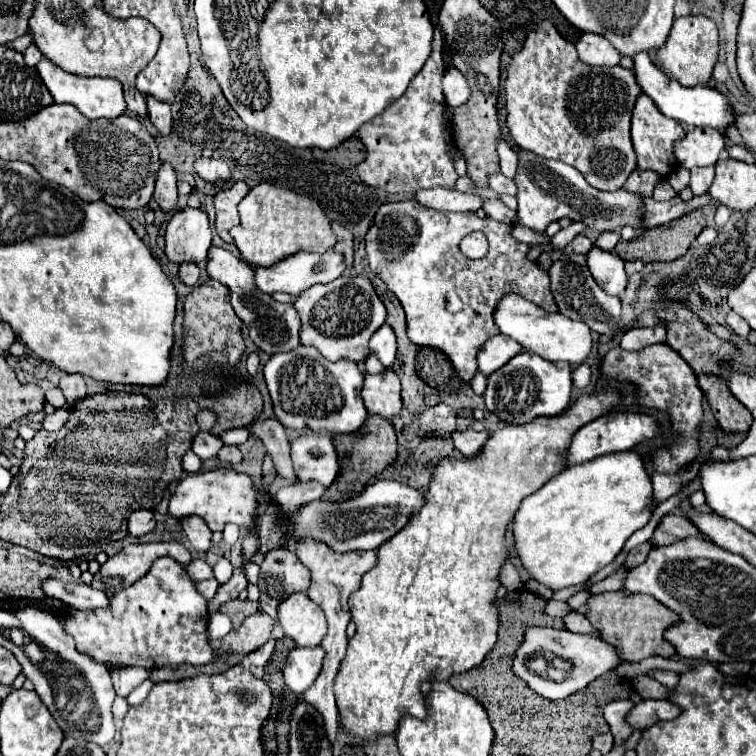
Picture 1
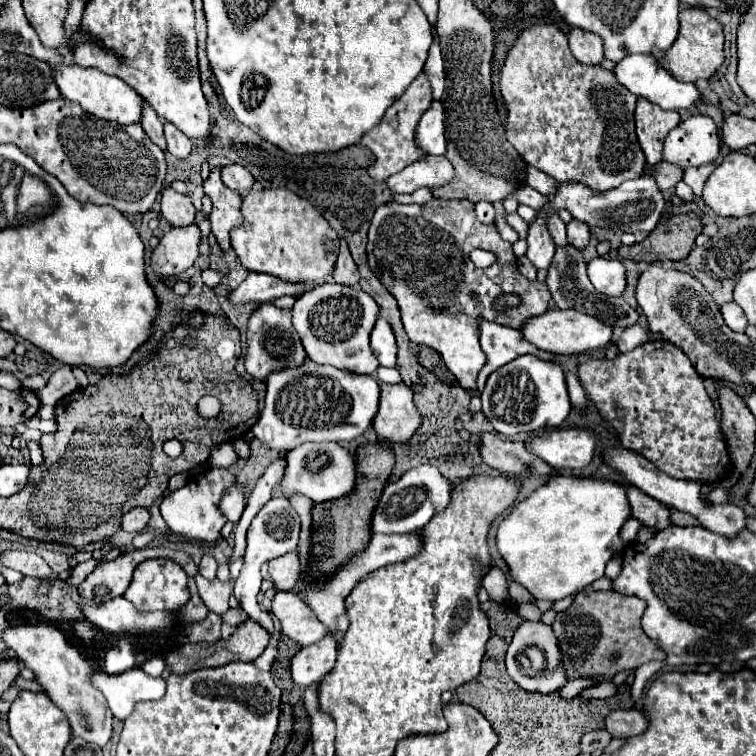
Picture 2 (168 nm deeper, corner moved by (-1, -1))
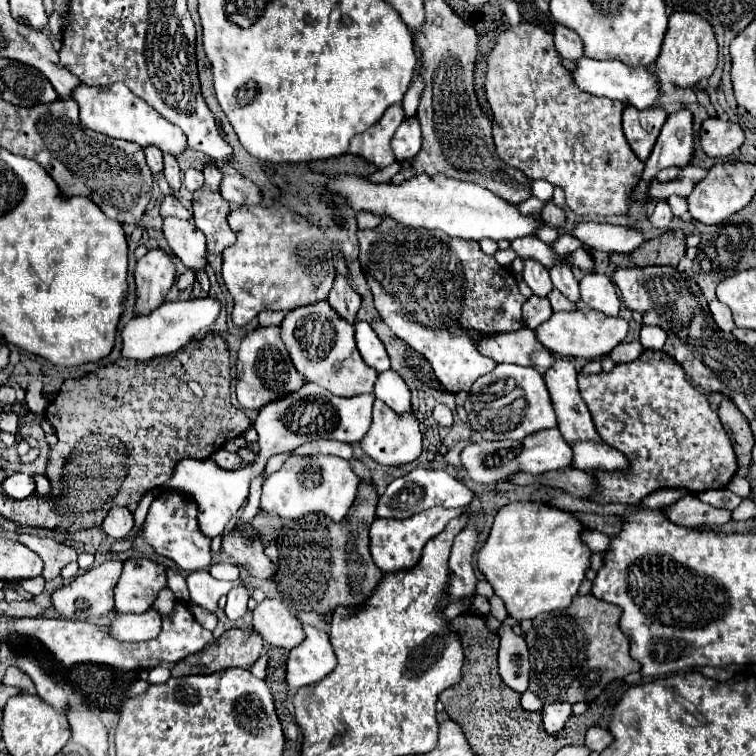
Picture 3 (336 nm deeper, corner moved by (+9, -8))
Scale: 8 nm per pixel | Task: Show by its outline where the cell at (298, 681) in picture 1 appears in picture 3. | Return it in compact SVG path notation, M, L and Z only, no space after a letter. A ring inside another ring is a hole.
M305 625L305 641L297 645L287 659L287 685L301 689L325 679L335 667L337 657L331 647L329 635L317 627Z

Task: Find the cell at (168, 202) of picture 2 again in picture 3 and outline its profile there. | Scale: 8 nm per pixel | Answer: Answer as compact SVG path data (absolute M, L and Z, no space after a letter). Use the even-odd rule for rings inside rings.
M177 217L163 219L163 235L171 247L171 251L187 265L197 271L205 267L205 235L189 221Z

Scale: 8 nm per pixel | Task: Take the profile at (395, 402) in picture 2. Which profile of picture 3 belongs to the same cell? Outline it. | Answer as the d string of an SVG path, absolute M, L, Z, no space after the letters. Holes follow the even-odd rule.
M375 399L373 405L373 423L365 437L361 439L363 451L375 459L381 465L403 465L419 457L421 453L421 431L419 431L419 421L411 413L399 415L389 405L381 403L381 399Z

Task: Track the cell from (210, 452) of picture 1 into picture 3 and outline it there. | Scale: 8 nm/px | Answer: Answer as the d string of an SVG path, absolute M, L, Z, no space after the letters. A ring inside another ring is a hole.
M219 449L213 457L211 457L221 469L239 469L241 467L241 457L237 455L237 453L229 453L229 451L225 451L225 449Z

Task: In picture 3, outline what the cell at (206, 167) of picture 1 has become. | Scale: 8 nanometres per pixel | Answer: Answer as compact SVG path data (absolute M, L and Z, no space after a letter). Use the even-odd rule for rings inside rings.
M225 175L219 189L221 197L233 205L257 205L261 201L257 185L241 175Z

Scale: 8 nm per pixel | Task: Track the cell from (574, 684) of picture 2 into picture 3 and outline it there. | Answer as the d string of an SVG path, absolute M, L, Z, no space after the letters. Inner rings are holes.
M531 691L521 695L521 707L527 711L541 711L543 709L543 701L539 701L539 697Z

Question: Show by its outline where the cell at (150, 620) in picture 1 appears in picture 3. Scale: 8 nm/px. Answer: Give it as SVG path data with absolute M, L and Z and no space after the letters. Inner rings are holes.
M151 559L125 561L115 587L115 609L125 613L145 613L153 607L161 589L167 587L167 573L161 563Z

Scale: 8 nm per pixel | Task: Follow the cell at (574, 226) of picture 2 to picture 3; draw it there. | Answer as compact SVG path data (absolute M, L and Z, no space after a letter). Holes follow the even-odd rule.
M549 201L549 203L545 203L545 209L543 209L543 213L541 213L541 219L545 221L545 225L561 231L561 229L565 227L567 215L565 215L565 211L559 209L553 201Z

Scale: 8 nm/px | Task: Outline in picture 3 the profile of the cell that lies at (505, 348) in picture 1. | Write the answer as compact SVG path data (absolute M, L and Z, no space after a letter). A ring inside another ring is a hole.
M529 327L519 329L517 333L497 333L497 335L481 335L475 329L467 329L469 337L475 341L477 351L495 363L515 363L535 367L539 373L545 373L555 357L543 347L537 345L533 331Z

